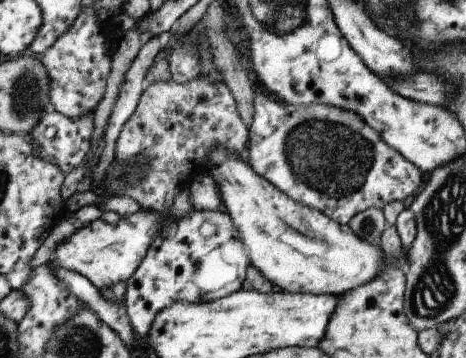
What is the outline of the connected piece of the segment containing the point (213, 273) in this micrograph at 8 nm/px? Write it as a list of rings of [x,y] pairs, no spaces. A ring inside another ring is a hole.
[[[192,210],[175,220],[164,218],[161,223],[144,257],[125,281],[123,308],[140,337],[147,335],[153,315],[173,301],[209,302],[240,290],[249,266],[243,243],[226,212]],[[204,222],[214,225],[214,233],[208,237],[198,232]]]

